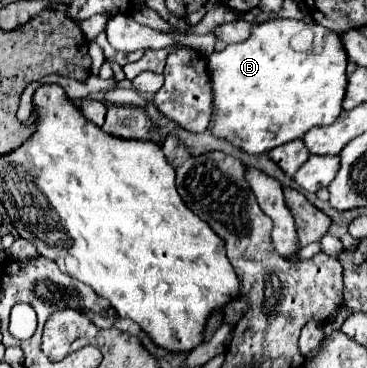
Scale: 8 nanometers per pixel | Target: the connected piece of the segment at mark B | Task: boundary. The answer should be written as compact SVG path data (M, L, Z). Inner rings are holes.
M270 19L256 25L250 37L242 43L228 45L224 51L214 51L208 57L210 63L210 85L212 85L212 107L214 117L210 131L214 137L232 143L246 153L266 153L278 145L300 139L308 129L330 125L342 111L342 99L346 93L346 65L348 57L340 43L338 33L320 27L318 23L306 25L302 21L290 19ZM292 37L308 37L306 49L296 51L290 43Z

